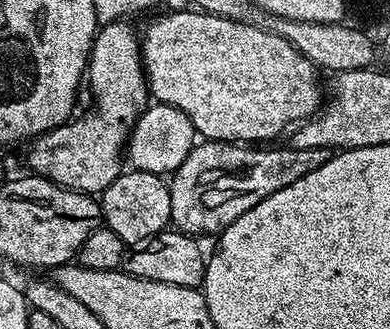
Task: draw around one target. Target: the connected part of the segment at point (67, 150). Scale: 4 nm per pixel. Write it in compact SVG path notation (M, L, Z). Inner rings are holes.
M123 19L112 24L103 25L97 31L96 40L92 44L91 63L96 64L96 77L92 80L92 88L96 91L96 112L88 112L81 120L69 119L67 124L58 126L49 132L41 132L31 141L32 149L28 152L28 164L37 176L45 176L63 188L73 188L75 192L99 194L108 189L110 182L120 177L122 171L122 157L126 152L128 136L136 119L150 103L148 80L144 77L144 62L140 58L140 40L138 32Z

